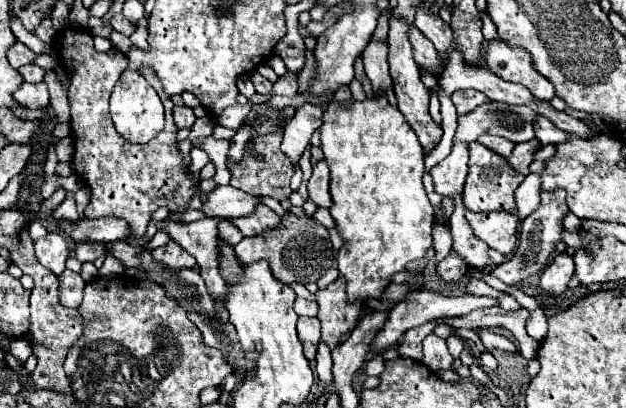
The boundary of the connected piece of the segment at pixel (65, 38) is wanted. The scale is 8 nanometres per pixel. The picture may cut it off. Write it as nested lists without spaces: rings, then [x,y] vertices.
[[[67,28],[59,32],[55,40],[55,50],[61,56],[63,64],[69,68],[71,78],[69,104],[71,104],[71,128],[75,138],[73,170],[91,188],[91,202],[85,208],[85,218],[89,220],[103,216],[123,218],[129,222],[131,230],[135,230],[135,238],[139,238],[145,234],[151,214],[157,208],[169,206],[169,212],[185,212],[187,202],[199,188],[193,186],[191,174],[183,170],[183,158],[175,146],[177,126],[173,122],[173,102],[163,92],[157,74],[150,67],[139,69],[163,100],[165,128],[147,144],[131,144],[117,134],[109,114],[109,96],[119,76],[127,68],[127,56],[117,50],[109,50],[107,54],[95,52],[91,34],[77,28]]]

